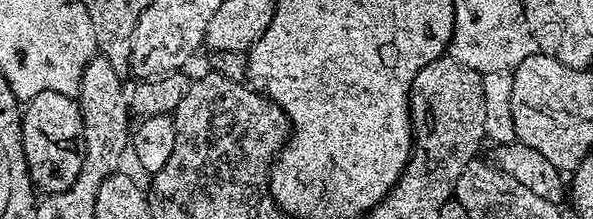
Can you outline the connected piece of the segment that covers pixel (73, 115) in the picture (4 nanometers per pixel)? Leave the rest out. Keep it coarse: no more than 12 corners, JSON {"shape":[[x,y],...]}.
{"shape":[[40,91],[22,109],[30,184],[72,187],[82,116],[69,93]]}

